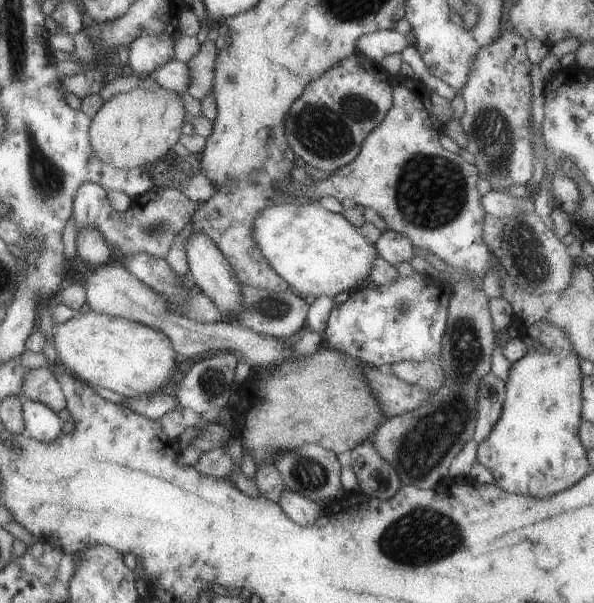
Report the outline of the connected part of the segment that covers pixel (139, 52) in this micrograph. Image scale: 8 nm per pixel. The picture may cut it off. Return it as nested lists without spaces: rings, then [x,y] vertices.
[[[166,33],[149,34],[136,37],[128,45],[128,63],[126,71],[134,75],[145,76],[173,60],[173,42],[175,35]]]

